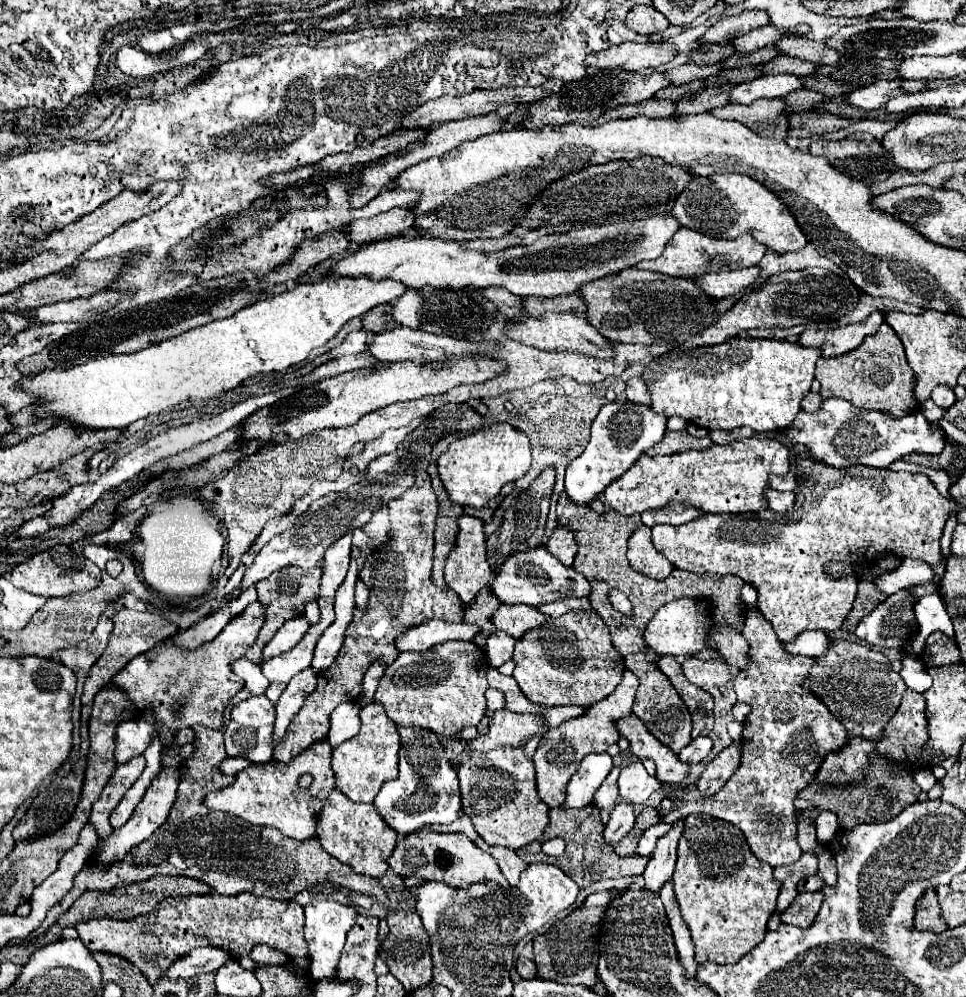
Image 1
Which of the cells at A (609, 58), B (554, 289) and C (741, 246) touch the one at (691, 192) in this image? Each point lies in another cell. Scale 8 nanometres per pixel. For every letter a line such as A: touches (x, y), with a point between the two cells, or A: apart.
A: apart
B: touches (677, 218)
C: touches (727, 238)

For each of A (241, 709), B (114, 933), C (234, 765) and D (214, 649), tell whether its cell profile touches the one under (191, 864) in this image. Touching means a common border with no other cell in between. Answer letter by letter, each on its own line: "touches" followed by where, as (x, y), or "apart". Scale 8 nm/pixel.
A: touches (224, 743)
B: touches (254, 894)
C: touches (220, 773)
D: touches (206, 726)

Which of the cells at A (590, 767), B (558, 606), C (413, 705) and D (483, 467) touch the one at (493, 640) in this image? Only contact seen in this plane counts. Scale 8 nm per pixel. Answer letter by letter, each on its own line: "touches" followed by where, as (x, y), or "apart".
A: apart
B: apart
C: touches (486, 657)
D: apart

